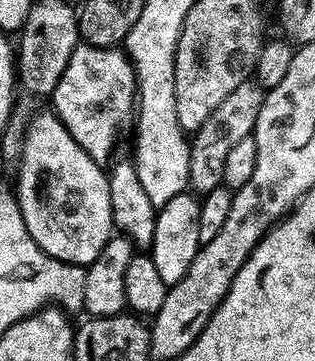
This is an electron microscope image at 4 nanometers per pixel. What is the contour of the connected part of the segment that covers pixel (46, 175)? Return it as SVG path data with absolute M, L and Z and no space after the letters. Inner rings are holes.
M53 112L31 117L17 166L18 207L32 240L56 260L91 266L116 230L107 171L83 152Z

